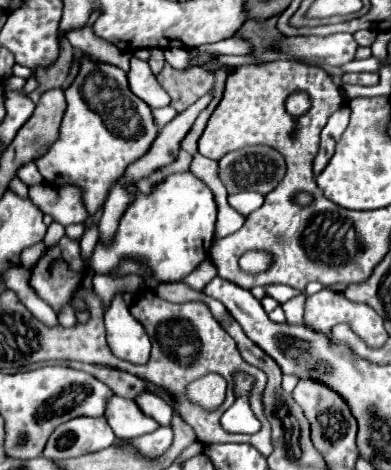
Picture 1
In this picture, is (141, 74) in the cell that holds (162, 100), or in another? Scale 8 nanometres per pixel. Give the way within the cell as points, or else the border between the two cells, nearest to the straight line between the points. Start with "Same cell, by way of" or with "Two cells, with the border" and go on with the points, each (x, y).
Same cell, by way of (149, 85)

